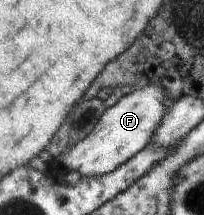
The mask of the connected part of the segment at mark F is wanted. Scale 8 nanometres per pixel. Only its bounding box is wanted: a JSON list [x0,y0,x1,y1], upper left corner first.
[58,85,172,177]

